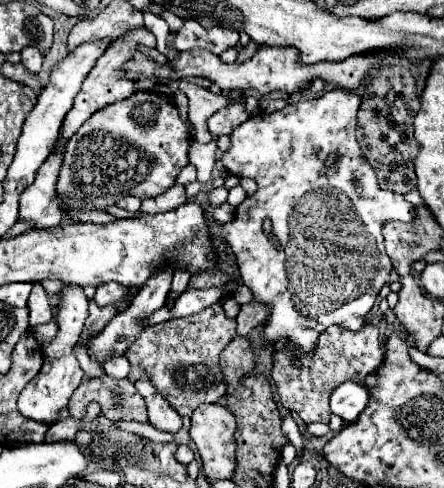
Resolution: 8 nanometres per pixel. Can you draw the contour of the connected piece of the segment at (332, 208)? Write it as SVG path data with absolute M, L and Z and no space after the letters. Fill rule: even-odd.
M335 88L325 92L321 98L287 104L279 112L251 116L245 124L235 128L231 134L231 148L223 154L223 166L231 174L239 178L253 178L257 182L255 194L247 196L235 208L235 218L231 222L223 224L223 238L237 256L241 280L251 290L253 302L269 308L263 328L263 346L283 340L293 362L315 352L319 334L333 324L353 332L365 326L365 316L373 308L379 290L389 282L393 268L385 254L381 228L387 220L415 220L415 206L409 204L401 194L381 190L377 186L373 168L367 164L367 160L363 160L361 148L355 140L359 104L361 98L355 92ZM291 212L295 212L295 216L303 216L303 220L311 220L311 224L315 224L315 220L323 220L323 228L327 228L327 232L323 232L327 240L319 240L319 244L323 244L323 252L327 252L323 260L327 260L327 264L331 264L331 272L343 280L343 308L335 308L331 316L315 316L315 320L307 320L307 316L299 316L299 312L291 308L291 292L287 292L287 240L291 240L291 228L287 228L287 224L291 224ZM265 218L271 220L271 232L279 240L279 248L263 232Z

